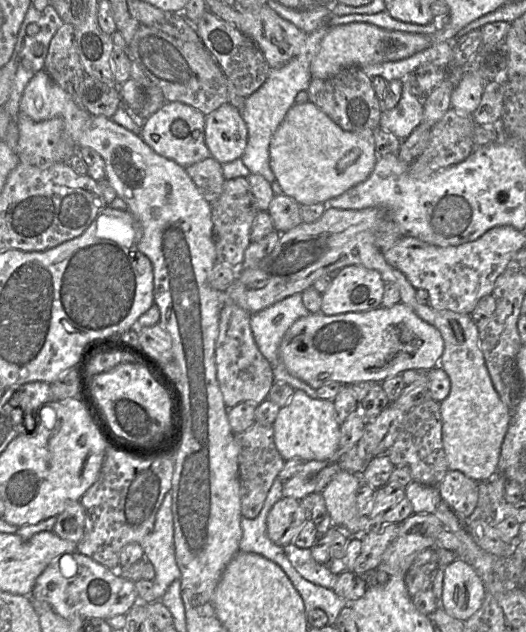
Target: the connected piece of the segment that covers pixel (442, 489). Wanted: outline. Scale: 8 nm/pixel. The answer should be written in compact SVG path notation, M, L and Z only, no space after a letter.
M448 470L438 490L444 503L462 519L468 519L478 502L478 483L458 470Z

